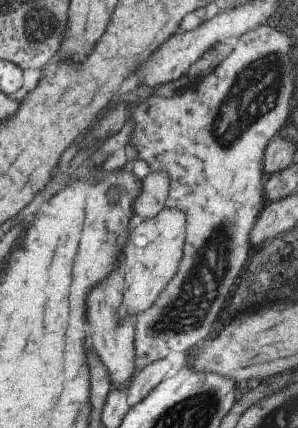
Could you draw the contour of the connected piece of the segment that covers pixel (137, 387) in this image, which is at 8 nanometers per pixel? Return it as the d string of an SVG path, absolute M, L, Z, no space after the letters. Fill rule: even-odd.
M165 357L160 361L145 365L133 378L130 384L126 403L133 408L140 403L171 372L171 361Z

